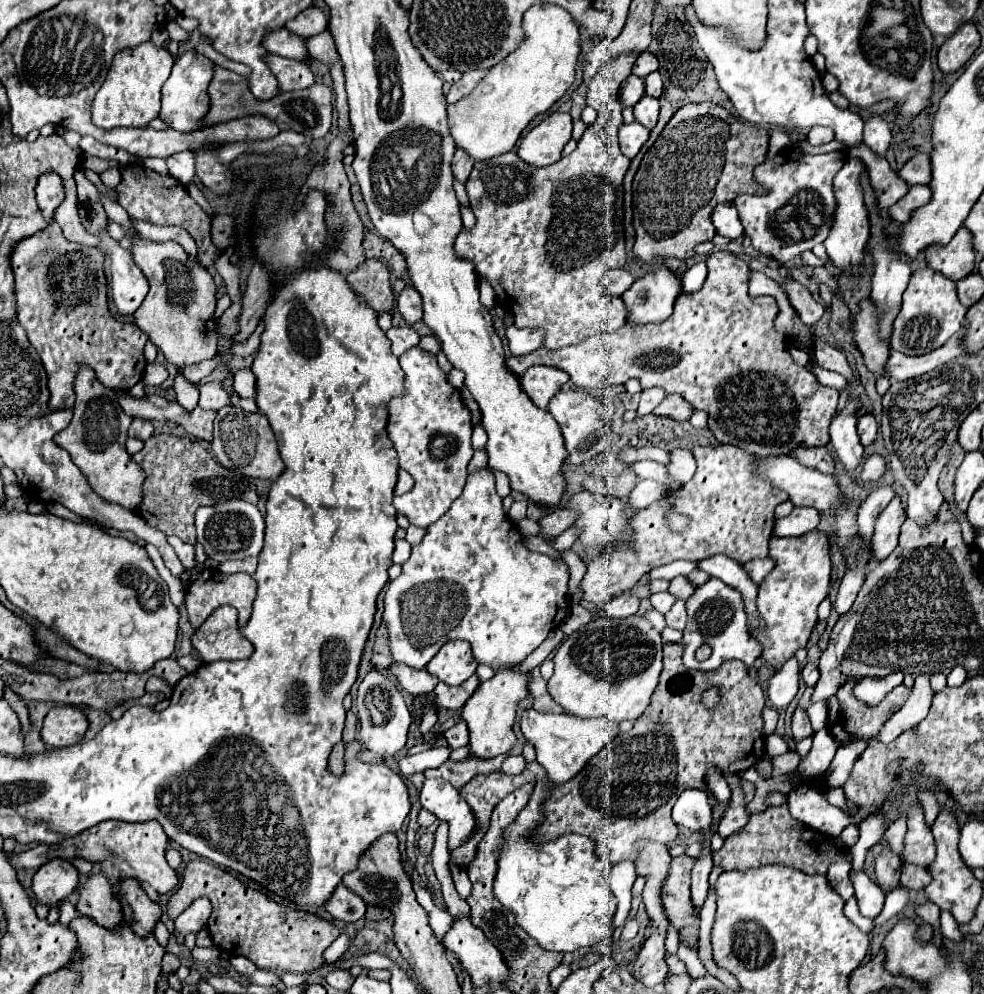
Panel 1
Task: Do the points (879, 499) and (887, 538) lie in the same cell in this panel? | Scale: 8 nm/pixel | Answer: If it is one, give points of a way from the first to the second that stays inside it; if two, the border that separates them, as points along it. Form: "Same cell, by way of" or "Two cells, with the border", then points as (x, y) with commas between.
Two cells, with the border (870, 544), (874, 533), (874, 524), (878, 516), (897, 494)

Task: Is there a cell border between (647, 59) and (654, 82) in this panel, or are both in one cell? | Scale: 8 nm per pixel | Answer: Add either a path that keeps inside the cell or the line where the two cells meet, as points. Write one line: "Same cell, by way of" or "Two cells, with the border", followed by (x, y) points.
Two cells, with the border (644, 79), (646, 78), (646, 76), (648, 76), (648, 74), (658, 71)

